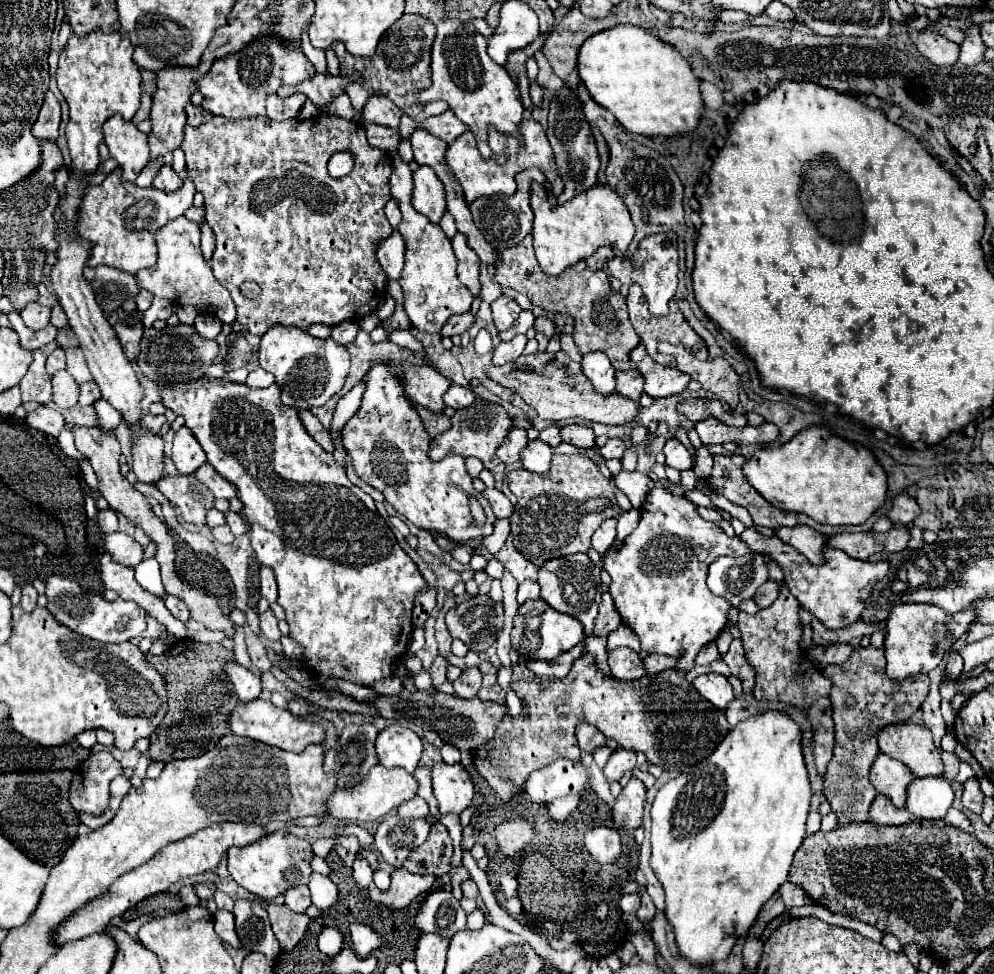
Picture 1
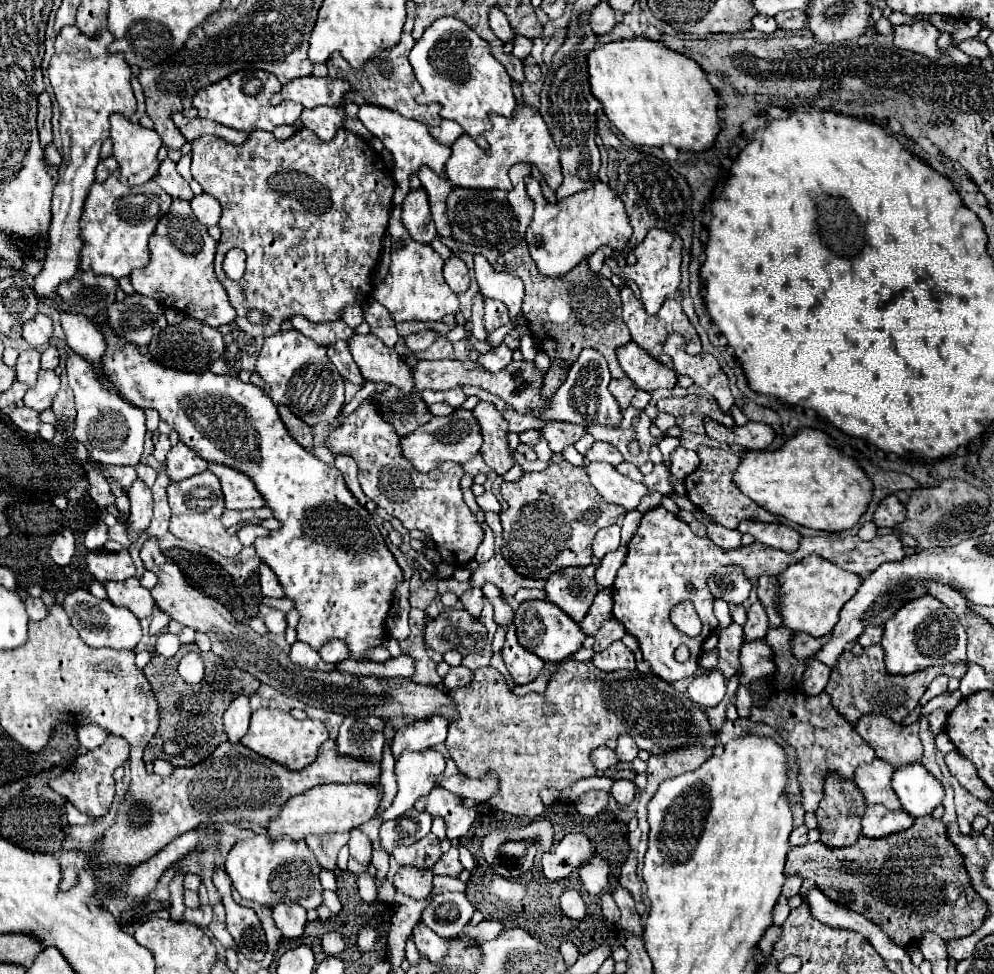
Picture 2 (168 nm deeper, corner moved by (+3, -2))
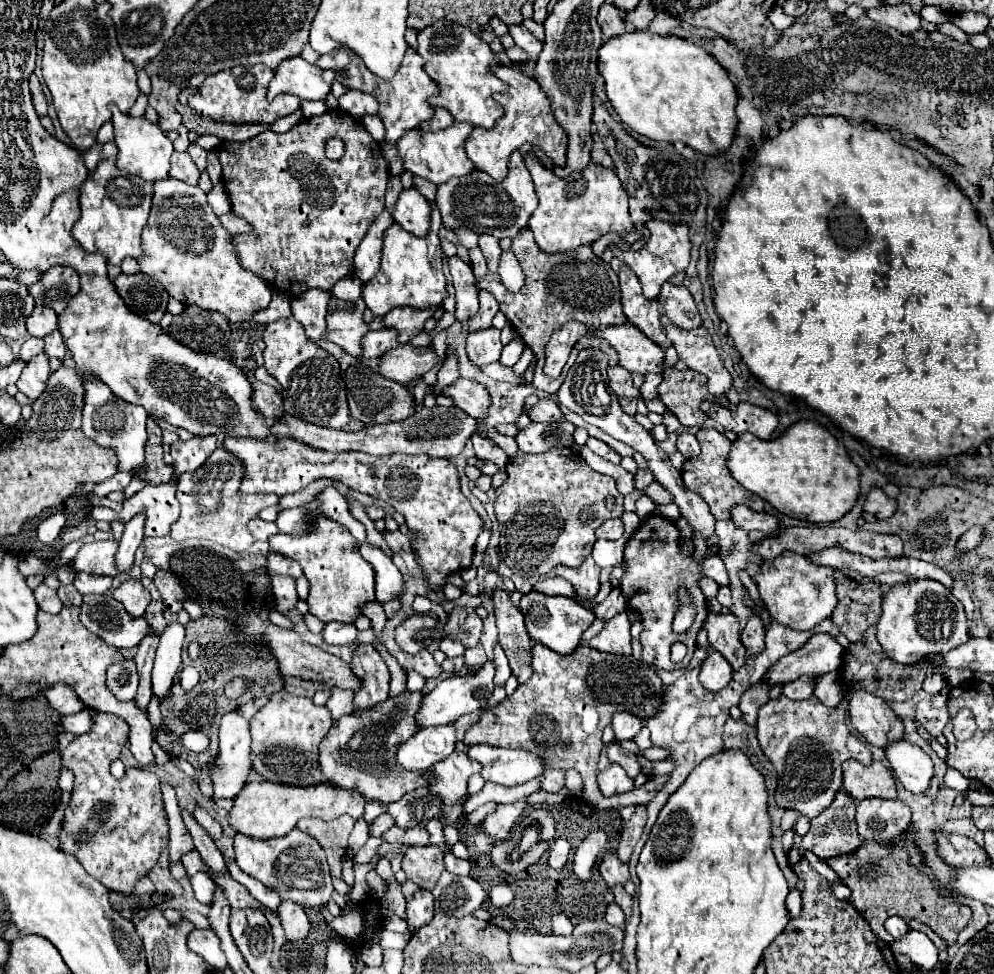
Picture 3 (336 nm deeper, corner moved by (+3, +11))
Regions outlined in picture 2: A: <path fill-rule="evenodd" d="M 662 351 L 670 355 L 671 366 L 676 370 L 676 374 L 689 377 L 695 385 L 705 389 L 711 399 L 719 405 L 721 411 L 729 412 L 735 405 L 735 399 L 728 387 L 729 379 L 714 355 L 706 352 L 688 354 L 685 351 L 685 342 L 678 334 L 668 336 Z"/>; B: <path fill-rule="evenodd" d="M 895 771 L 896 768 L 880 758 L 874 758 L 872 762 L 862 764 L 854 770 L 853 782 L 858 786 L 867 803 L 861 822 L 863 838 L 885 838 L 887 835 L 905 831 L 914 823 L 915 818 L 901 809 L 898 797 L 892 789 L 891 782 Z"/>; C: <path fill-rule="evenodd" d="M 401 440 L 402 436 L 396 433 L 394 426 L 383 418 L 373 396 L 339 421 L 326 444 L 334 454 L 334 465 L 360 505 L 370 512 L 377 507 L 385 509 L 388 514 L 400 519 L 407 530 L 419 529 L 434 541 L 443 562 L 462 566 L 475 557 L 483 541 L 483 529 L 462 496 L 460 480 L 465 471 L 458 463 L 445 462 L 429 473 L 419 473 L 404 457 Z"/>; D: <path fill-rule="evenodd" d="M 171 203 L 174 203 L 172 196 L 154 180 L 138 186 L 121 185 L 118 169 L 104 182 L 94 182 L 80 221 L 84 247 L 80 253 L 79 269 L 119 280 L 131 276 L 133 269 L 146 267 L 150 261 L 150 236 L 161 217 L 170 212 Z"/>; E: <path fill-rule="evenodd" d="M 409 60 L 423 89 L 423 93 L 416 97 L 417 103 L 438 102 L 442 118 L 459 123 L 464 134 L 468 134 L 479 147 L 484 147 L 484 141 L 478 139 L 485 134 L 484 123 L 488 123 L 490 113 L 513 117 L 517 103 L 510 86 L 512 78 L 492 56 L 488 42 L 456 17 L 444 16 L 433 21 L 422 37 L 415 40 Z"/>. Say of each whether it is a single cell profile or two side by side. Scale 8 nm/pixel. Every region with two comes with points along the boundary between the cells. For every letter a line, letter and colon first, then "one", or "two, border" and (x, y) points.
A: one
B: two, border (867, 805), (881, 803), (892, 810), (900, 808)
C: two, border (334, 454), (345, 452), (355, 461), (358, 468), (357, 477), (360, 488), (377, 506)
D: one
E: one

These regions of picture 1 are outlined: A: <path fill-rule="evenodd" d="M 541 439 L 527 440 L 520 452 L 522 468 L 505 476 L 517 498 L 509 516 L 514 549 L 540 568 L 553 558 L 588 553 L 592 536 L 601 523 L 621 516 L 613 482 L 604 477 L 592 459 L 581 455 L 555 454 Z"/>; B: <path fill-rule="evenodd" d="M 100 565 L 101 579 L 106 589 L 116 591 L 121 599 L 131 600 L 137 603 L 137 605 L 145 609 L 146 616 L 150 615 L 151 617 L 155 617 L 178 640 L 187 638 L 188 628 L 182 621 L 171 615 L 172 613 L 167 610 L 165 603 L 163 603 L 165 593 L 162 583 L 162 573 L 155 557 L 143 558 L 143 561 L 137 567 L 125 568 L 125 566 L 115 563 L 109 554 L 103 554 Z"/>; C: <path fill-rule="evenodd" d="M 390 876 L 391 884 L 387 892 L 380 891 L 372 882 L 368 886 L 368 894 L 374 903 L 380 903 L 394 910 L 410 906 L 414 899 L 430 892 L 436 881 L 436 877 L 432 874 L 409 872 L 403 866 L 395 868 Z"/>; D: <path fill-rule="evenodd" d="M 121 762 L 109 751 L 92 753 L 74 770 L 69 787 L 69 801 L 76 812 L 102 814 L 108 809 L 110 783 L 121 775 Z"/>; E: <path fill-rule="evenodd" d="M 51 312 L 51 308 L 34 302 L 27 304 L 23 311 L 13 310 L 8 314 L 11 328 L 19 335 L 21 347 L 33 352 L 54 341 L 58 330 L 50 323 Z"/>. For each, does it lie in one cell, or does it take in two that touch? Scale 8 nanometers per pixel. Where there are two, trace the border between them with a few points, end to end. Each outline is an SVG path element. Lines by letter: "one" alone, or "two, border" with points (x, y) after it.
A: two, border (554, 453), (550, 460), (549, 468), (545, 472), (538, 473), (522, 469)
B: two, border (134, 568), (133, 574), (135, 578), (151, 593), (163, 598)
C: one
D: one
E: two, border (20, 312), (20, 319), (32, 330), (39, 330), (49, 321)

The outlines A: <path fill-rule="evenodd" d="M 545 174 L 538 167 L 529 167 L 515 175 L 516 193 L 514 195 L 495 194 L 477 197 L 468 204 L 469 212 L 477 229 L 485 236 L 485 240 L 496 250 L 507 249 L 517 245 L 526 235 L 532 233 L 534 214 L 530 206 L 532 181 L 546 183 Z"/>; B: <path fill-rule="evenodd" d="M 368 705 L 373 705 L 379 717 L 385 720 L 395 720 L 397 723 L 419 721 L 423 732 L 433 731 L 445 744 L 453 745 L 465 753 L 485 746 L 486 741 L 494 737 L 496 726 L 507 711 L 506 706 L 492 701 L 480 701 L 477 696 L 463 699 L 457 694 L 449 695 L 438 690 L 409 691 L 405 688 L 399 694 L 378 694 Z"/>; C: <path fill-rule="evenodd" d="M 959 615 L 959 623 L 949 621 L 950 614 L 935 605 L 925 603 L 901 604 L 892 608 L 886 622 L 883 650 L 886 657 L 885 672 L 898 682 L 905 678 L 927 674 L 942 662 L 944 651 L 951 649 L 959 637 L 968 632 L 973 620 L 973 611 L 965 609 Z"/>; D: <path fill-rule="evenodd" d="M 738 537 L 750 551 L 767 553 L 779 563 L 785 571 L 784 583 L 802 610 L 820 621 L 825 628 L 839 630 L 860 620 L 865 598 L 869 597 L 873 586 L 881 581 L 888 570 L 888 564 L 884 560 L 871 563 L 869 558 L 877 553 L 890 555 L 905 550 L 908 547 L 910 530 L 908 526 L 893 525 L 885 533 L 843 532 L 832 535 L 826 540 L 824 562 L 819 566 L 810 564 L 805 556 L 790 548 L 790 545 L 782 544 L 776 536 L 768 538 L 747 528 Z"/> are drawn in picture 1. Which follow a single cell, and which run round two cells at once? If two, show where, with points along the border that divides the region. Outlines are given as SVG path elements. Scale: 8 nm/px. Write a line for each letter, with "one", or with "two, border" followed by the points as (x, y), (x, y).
A: one
B: one
C: one
D: two, border (826, 547), (840, 548), (852, 558), (867, 560)

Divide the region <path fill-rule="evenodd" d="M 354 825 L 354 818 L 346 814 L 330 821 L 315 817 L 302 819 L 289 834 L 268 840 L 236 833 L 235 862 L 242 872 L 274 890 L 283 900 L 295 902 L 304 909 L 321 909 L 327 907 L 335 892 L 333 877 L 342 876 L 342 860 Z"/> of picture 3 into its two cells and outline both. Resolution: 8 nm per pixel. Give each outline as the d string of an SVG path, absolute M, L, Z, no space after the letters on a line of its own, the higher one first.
M346 814L330 821L308 817L297 822L295 828L310 834L314 840L318 841L325 851L330 874L332 877L341 878L342 860L354 825L354 818Z
M294 828L285 836L258 840L236 833L233 843L235 862L242 872L274 890L283 900L295 902L304 909L321 909L332 899L335 889L325 851L310 834Z

